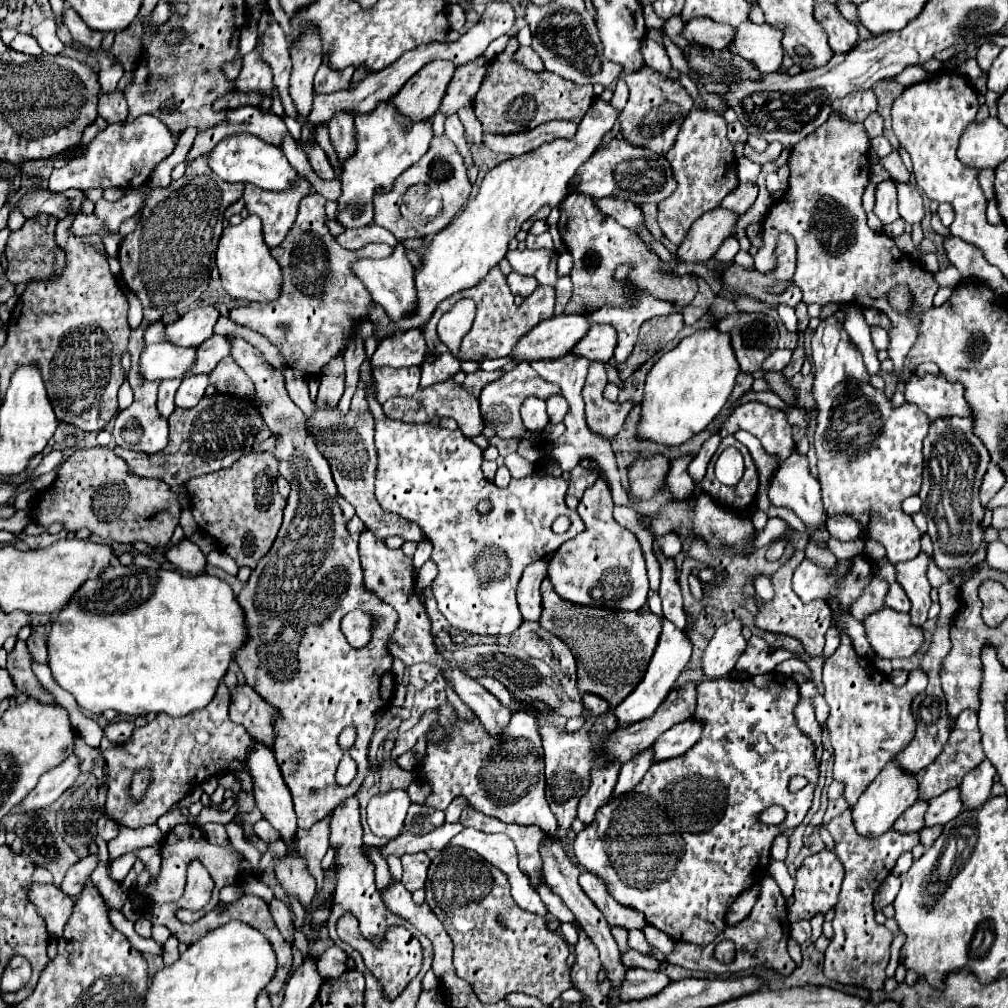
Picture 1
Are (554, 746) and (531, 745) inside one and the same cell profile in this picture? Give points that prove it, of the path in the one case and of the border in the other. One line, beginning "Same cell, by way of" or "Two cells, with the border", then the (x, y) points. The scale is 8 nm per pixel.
Two cells, with the border (540, 718), (540, 732), (542, 733), (545, 760), (546, 800), (560, 826)

